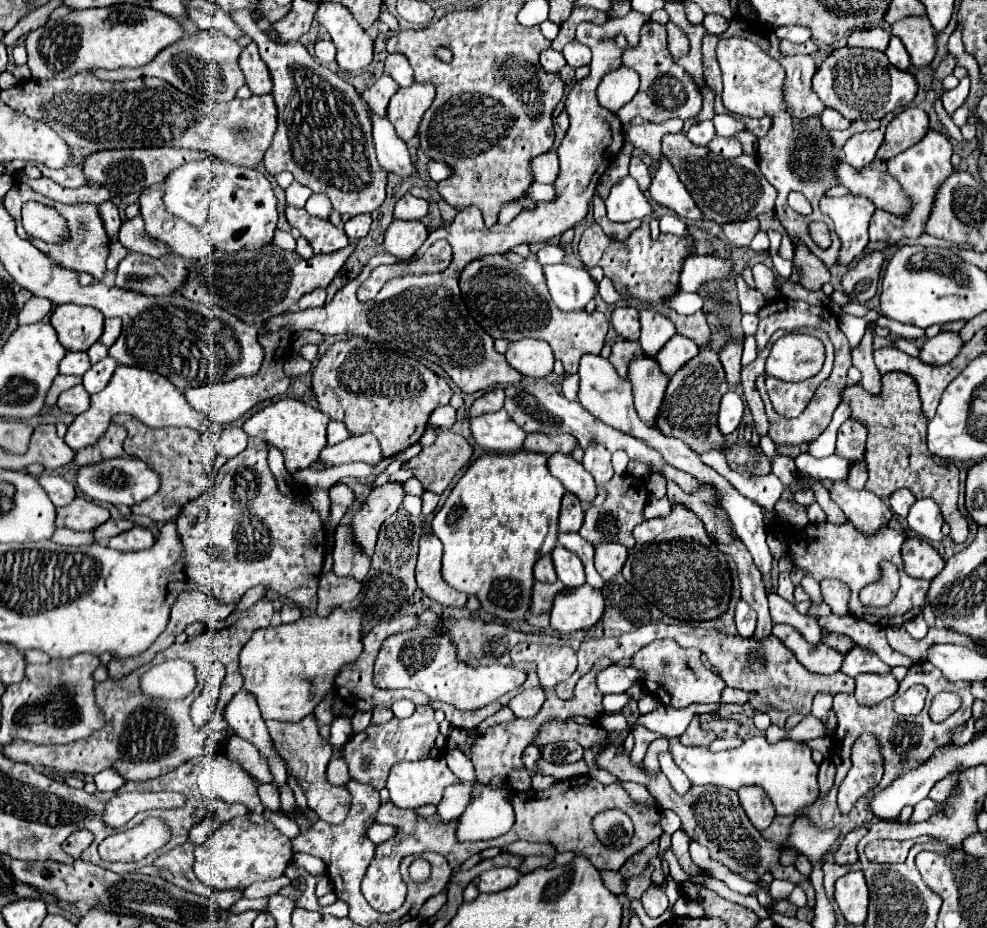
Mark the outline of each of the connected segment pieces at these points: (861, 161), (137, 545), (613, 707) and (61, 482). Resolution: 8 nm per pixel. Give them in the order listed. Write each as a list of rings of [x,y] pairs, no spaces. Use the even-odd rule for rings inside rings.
[[[880,129],[870,133],[858,133],[846,141],[846,145],[842,147],[842,157],[852,167],[864,169],[876,157],[876,151],[880,149],[882,141],[884,133]]]
[[[132,527],[130,531],[112,537],[108,545],[116,551],[142,551],[154,545],[154,535],[144,527]]]
[[[620,693],[620,695],[604,695],[602,705],[604,705],[604,711],[606,711],[606,713],[616,713],[616,711],[620,711],[628,701],[630,701],[628,693]]]
[[[42,475],[38,479],[38,483],[44,487],[44,491],[48,493],[50,501],[56,507],[64,507],[64,505],[68,505],[68,501],[72,501],[76,497],[76,489],[72,487],[72,483],[68,483],[66,479],[62,479],[58,475]]]

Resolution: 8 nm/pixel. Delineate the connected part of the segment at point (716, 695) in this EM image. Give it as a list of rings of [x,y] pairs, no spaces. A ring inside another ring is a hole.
[[[660,639],[642,647],[632,657],[630,667],[644,673],[644,681],[652,681],[652,695],[656,695],[662,705],[676,709],[688,707],[690,703],[716,703],[720,701],[720,691],[726,687],[722,677],[704,665],[698,649],[684,649],[674,639]],[[664,659],[670,663],[668,667],[662,667]]]

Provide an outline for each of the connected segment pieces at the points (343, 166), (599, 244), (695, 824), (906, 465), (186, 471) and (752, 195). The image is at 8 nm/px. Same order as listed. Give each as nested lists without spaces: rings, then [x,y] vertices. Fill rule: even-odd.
[[[236,11],[232,13],[232,19],[258,45],[260,57],[268,65],[274,83],[272,95],[278,105],[278,129],[272,145],[268,147],[268,153],[264,155],[268,173],[278,175],[282,171],[290,171],[298,183],[310,187],[314,193],[324,193],[326,197],[330,197],[338,213],[348,213],[350,217],[378,209],[386,197],[386,171],[380,169],[372,145],[372,121],[368,117],[372,109],[364,103],[356,87],[316,63],[302,43],[278,43],[276,39],[272,39],[260,29],[252,11]]]
[[[644,217],[642,225],[624,243],[608,239],[598,225],[590,225],[582,233],[582,239],[578,243],[578,257],[584,263],[584,267],[600,265],[604,269],[604,275],[608,279],[612,279],[612,283],[620,295],[630,295],[632,299],[638,299],[640,303],[644,303],[648,309],[658,311],[660,315],[672,319],[672,323],[676,325],[680,335],[694,339],[696,345],[700,349],[704,349],[710,343],[710,327],[706,321],[706,313],[698,311],[694,315],[680,315],[666,303],[670,297],[674,297],[678,293],[680,269],[682,269],[686,257],[696,247],[696,243],[698,241],[692,235],[686,235],[686,237],[660,235],[658,241],[652,241],[650,229],[648,229],[648,217]]]
[[[618,739],[616,743],[608,743],[606,749],[596,757],[596,763],[598,763],[598,767],[616,775],[620,781],[636,781],[636,783],[644,785],[654,795],[654,799],[662,805],[662,809],[672,809],[682,819],[682,829],[686,833],[696,829],[696,837],[692,837],[692,839],[698,841],[700,845],[708,847],[710,859],[722,863],[724,867],[728,867],[732,873],[744,877],[746,881],[758,883],[766,871],[772,871],[772,875],[776,879],[788,879],[794,883],[800,883],[806,879],[806,875],[802,875],[794,865],[782,867],[778,863],[780,847],[776,843],[764,839],[762,833],[758,829],[754,829],[754,825],[750,823],[750,819],[746,817],[746,813],[738,801],[736,791],[730,791],[724,787],[714,787],[714,785],[704,785],[704,787],[690,787],[686,795],[676,795],[672,791],[666,775],[660,773],[658,777],[648,777],[644,773],[642,765],[632,765],[630,757],[622,753],[622,739]]]
[[[892,371],[882,375],[882,389],[878,395],[870,395],[862,385],[846,385],[840,393],[842,401],[852,409],[852,419],[864,421],[868,429],[864,463],[868,469],[866,489],[880,499],[888,499],[894,491],[906,487],[916,499],[930,497],[938,503],[944,521],[950,525],[950,537],[954,543],[962,543],[968,537],[966,517],[958,511],[958,469],[946,459],[928,453],[926,447],[926,417],[918,395],[918,385],[908,373]]]
[[[118,413],[116,417],[112,417],[112,423],[128,431],[124,451],[148,461],[148,465],[152,465],[152,469],[156,469],[156,473],[160,475],[160,489],[152,497],[144,499],[140,505],[134,505],[134,515],[146,515],[156,523],[166,523],[170,519],[176,519],[188,501],[200,497],[210,487],[210,469],[214,465],[216,451],[198,431],[192,431],[188,427],[150,429],[142,425],[136,417],[126,413]]]
[[[682,133],[664,135],[662,153],[670,159],[672,167],[678,171],[680,181],[690,191],[702,215],[716,223],[732,223],[752,219],[760,213],[774,211],[776,189],[768,183],[768,179],[760,173],[758,163],[752,155],[742,153],[736,159],[724,159],[712,153],[708,147],[698,147],[690,143]]]

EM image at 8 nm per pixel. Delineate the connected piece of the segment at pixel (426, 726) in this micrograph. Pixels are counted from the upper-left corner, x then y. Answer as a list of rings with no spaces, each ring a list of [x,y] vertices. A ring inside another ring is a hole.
[[[420,705],[418,713],[414,713],[408,719],[392,719],[390,723],[370,725],[366,731],[352,735],[352,739],[348,743],[344,743],[338,749],[338,753],[348,763],[350,777],[354,781],[368,783],[368,785],[372,785],[374,789],[380,791],[380,789],[386,787],[386,777],[390,773],[390,767],[394,767],[400,761],[418,761],[418,759],[430,757],[436,751],[438,735],[440,735],[440,731],[438,731],[438,723],[434,719],[434,709]],[[362,755],[372,759],[372,765],[370,765],[368,771],[364,771],[360,767]]]

